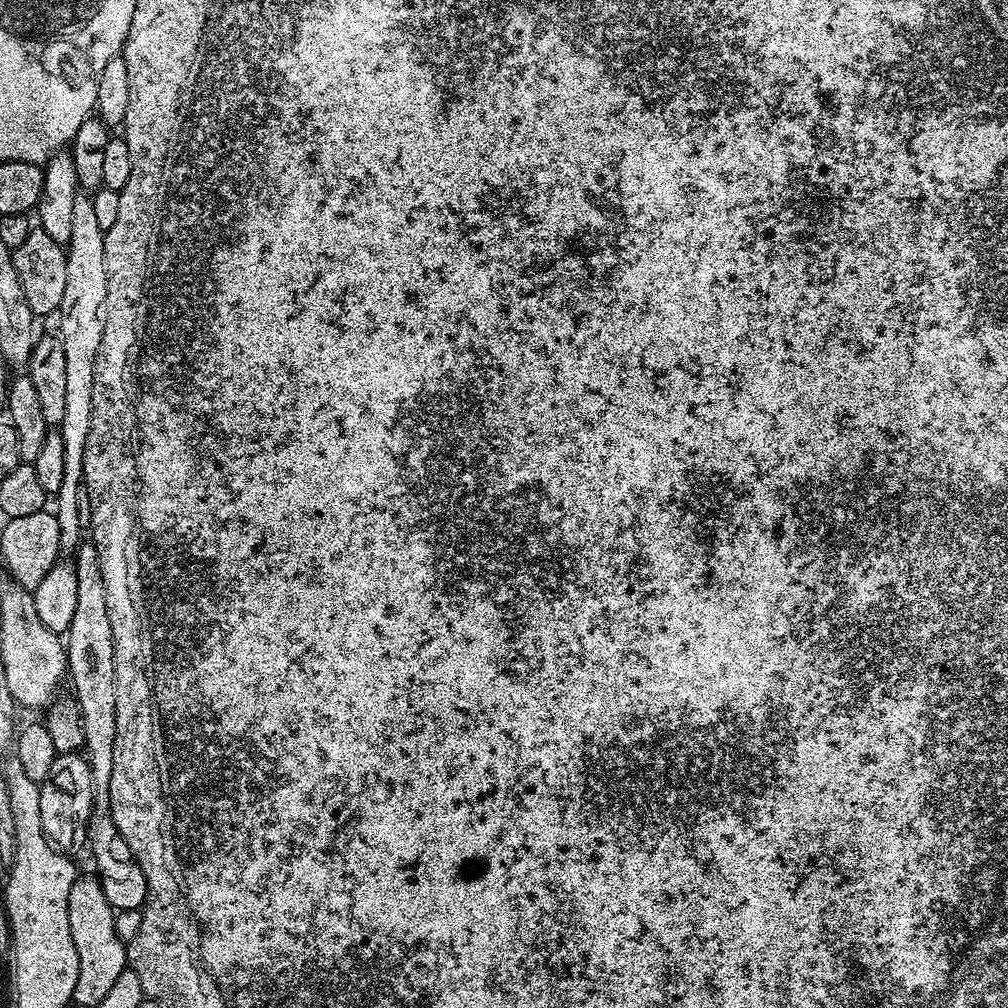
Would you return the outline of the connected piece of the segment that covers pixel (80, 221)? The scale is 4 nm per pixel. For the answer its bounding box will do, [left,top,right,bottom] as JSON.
[54,191,108,554]

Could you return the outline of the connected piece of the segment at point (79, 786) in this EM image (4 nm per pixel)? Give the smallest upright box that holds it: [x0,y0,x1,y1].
[38,752,92,854]

